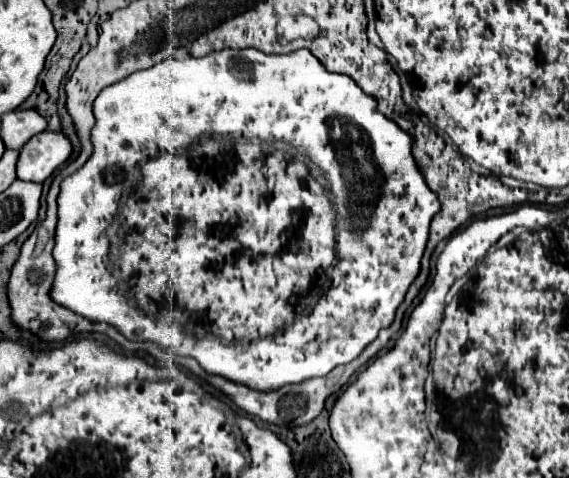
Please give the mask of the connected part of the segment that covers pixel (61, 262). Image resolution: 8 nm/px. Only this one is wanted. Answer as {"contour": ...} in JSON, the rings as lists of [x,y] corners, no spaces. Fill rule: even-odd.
{"contour":[[[247,47],[247,49],[221,49],[221,51],[215,51],[215,53],[209,53],[209,55],[205,55],[205,57],[197,57],[197,59],[183,59],[183,61],[165,59],[165,61],[161,61],[161,63],[149,67],[149,69],[135,71],[133,75],[121,79],[119,83],[115,83],[115,85],[111,85],[111,87],[105,87],[105,89],[99,93],[99,97],[93,101],[93,117],[95,117],[95,125],[93,125],[93,129],[91,129],[93,153],[91,153],[91,157],[87,159],[87,163],[85,163],[81,169],[77,169],[73,175],[69,175],[69,177],[61,183],[61,193],[59,193],[59,197],[57,197],[59,211],[57,211],[57,229],[55,229],[55,247],[53,247],[53,259],[55,259],[57,271],[55,271],[55,279],[53,279],[53,285],[51,285],[51,299],[53,299],[57,305],[63,305],[65,309],[71,309],[73,313],[79,313],[81,317],[85,317],[85,319],[91,321],[91,323],[107,323],[107,325],[119,329],[119,333],[123,333],[129,341],[153,341],[153,343],[157,343],[159,347],[167,349],[169,353],[175,353],[175,357],[179,357],[179,355],[181,355],[181,357],[193,357],[193,359],[199,361],[199,365],[201,365],[209,375],[225,377],[225,379],[229,379],[229,381],[235,381],[237,385],[245,385],[245,387],[255,389],[255,391],[275,391],[275,389],[281,389],[283,385],[297,385],[297,383],[303,383],[303,381],[307,381],[307,379],[311,379],[311,377],[325,377],[327,373],[331,373],[331,369],[335,369],[335,367],[339,367],[339,365],[347,365],[347,363],[351,363],[353,359],[357,359],[357,357],[361,355],[361,351],[363,351],[369,343],[373,343],[373,341],[377,339],[379,331],[381,331],[381,329],[387,329],[387,327],[393,323],[397,307],[403,303],[409,285],[411,285],[411,283],[415,281],[415,277],[419,275],[421,257],[423,257],[423,251],[425,251],[425,245],[427,245],[427,239],[429,239],[429,223],[431,223],[433,215],[439,211],[439,199],[437,199],[437,193],[431,191],[429,185],[423,181],[423,173],[421,173],[421,169],[419,169],[419,165],[417,165],[417,161],[415,161],[415,157],[413,157],[413,137],[411,137],[409,133],[405,133],[399,125],[395,125],[395,121],[391,121],[391,119],[387,119],[383,113],[379,113],[379,111],[377,111],[377,101],[375,101],[371,95],[363,93],[363,91],[355,85],[355,81],[351,81],[351,77],[343,77],[343,75],[339,75],[339,73],[327,73],[327,71],[323,69],[323,65],[319,65],[319,59],[315,59],[315,55],[313,55],[309,49],[299,49],[299,51],[293,51],[293,53],[287,53],[287,55],[269,55],[269,53],[263,53],[263,51],[253,49],[253,47]],[[271,139],[287,141],[289,145],[293,145],[293,147],[297,149],[297,153],[309,157],[315,165],[319,165],[319,167],[325,171],[325,175],[327,175],[331,199],[327,197],[323,185],[317,183],[317,181],[311,177],[311,171],[307,171],[307,165],[303,165],[303,163],[299,165],[299,159],[295,159],[295,157],[291,155],[291,147],[287,147],[285,143],[281,145],[281,143],[271,141]],[[135,171],[141,171],[139,185],[135,185],[135,181],[137,181],[137,179],[135,179]],[[131,185],[135,185],[135,189],[127,189],[127,193],[125,193],[125,195],[127,195],[127,197],[125,197],[127,201],[125,201],[125,205],[121,205],[121,211],[119,211],[119,221],[127,227],[127,231],[125,231],[125,235],[123,235],[123,241],[117,245],[115,253],[111,255],[111,247],[107,247],[107,239],[103,237],[103,231],[105,231],[105,227],[113,221],[113,217],[115,217],[115,213],[117,213],[117,199],[119,199],[119,193],[123,191],[123,187],[131,187]],[[333,207],[337,209],[337,257],[335,257],[335,209],[333,209]],[[173,217],[179,217],[179,219],[181,219],[179,229],[173,227],[173,223],[171,223]],[[109,255],[111,255],[111,267],[121,275],[121,281],[125,281],[127,287],[129,287],[129,291],[131,291],[131,293],[129,293],[129,299],[123,295],[121,289],[117,289],[119,279],[117,279],[117,277],[111,273],[111,269],[109,269]],[[155,301],[171,301],[171,303],[173,303],[173,305],[165,311],[163,317],[175,321],[175,325],[173,325],[171,321],[159,317],[157,311],[145,313],[145,311],[149,309],[149,305],[153,305]],[[199,317],[213,317],[213,337],[219,337],[219,339],[201,339],[201,341],[197,339],[197,337],[209,337],[209,335],[211,335],[211,331],[207,331],[207,325],[205,325]]]}

